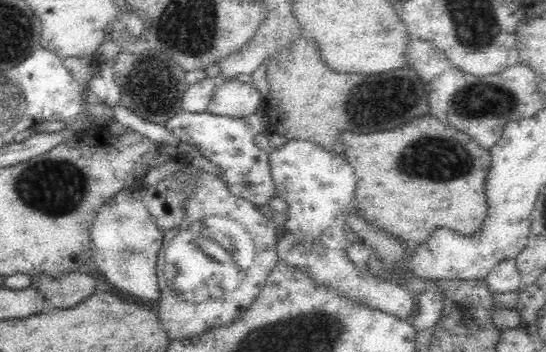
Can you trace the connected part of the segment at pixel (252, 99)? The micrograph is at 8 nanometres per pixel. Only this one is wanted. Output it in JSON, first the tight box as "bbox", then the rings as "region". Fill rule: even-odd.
{"bbox":[207,81,260,118],"region":[[[218,81],[207,111],[213,115],[244,118],[256,113],[260,93],[248,82]]]}

